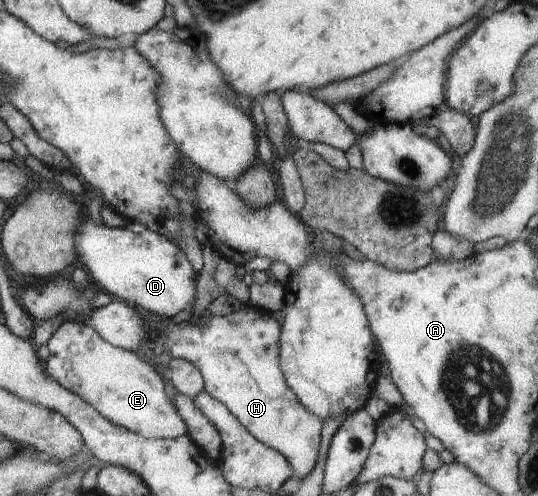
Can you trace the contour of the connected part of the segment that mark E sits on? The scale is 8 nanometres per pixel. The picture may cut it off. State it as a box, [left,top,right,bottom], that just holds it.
[43,321,188,439]

